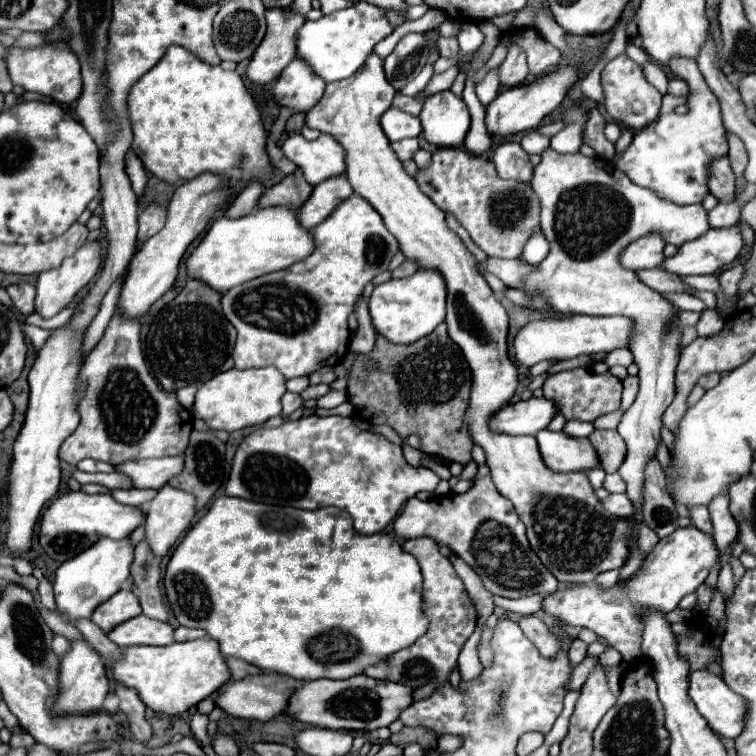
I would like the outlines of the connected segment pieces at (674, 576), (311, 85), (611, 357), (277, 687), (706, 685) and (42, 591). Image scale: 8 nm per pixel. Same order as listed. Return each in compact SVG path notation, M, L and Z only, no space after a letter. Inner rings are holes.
M694 526L676 528L670 536L660 540L656 550L646 556L642 570L638 570L634 578L620 580L612 588L602 588L594 582L578 584L572 588L558 588L542 600L542 610L568 626L588 628L598 636L604 636L626 662L632 662L642 656L642 612L648 608L672 612L686 594L696 592L716 560L718 552L710 534L704 534Z
M302 60L290 62L274 84L274 100L296 112L308 114L324 94L324 80L318 78Z
M622 346L620 350L612 350L610 354L606 355L603 361L608 364L608 366L620 364L620 366L626 366L626 368L628 368L628 366L634 362L634 358L632 358L632 352Z
M274 672L260 674L260 676L248 676L248 678L236 680L236 682L228 682L216 698L216 708L224 710L224 714L234 716L234 718L270 720L286 708L292 690L296 690L300 684L302 684L300 680L294 680L294 678L288 678L282 674L274 674Z
M710 670L690 672L688 694L716 734L724 738L738 738L742 734L748 706L744 698L726 686L722 676Z
M34 568L34 572L32 572L36 578L39 580L39 586L38 586L38 594L41 603L44 607L51 611L56 610L56 602L55 597L53 593L53 585L51 581L49 581L47 578L45 578L40 572L40 568Z

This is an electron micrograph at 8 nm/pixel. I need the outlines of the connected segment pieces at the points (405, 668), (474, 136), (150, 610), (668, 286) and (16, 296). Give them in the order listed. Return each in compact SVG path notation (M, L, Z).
M424 536L424 538L406 540L402 548L406 552L414 554L422 568L424 604L426 604L426 614L430 618L430 626L428 626L428 632L424 636L420 636L412 646L392 654L392 658L388 658L376 666L366 668L364 674L370 678L376 678L376 680L398 682L412 690L426 686L430 682L436 682L438 686L442 686L450 680L452 670L458 666L458 654L460 654L464 642L470 638L470 634L476 628L476 612L464 590L462 580L456 576L448 558L438 552L438 544L432 538Z
M470 106L472 128L464 142L464 148L474 156L484 156L492 148L492 140L488 138L486 128L484 128L484 110L486 110L484 106Z
M142 540L134 550L130 576L134 580L134 586L138 588L136 596L142 606L142 612L160 622L168 622L168 610L162 602L162 592L158 586L158 580L160 580L158 564L160 560L150 552L148 544Z
M658 268L640 270L638 276L646 286L650 286L652 290L656 290L660 294L662 292L676 292L676 294L692 294L694 292L694 288L688 286L680 276L664 272L664 270L658 270Z
M14 284L8 286L8 294L12 298L12 304L22 312L24 316L30 316L34 312L34 300L36 300L36 288L32 284Z

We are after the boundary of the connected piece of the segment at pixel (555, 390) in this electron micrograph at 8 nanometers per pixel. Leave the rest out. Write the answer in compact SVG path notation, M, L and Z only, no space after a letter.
M572 368L572 370L564 370L564 372L548 376L542 390L544 390L544 398L556 402L558 410L564 414L566 420L594 422L598 416L612 412L620 406L622 382L616 376L612 376L610 372L596 374L588 368Z

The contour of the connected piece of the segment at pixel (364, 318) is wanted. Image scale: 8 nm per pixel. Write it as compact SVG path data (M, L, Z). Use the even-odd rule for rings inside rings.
M364 298L358 300L356 304L356 312L358 316L358 332L352 336L350 340L350 352L362 352L362 354L368 354L374 346L374 340L376 340L376 330L370 322L370 314L368 314L368 304Z

